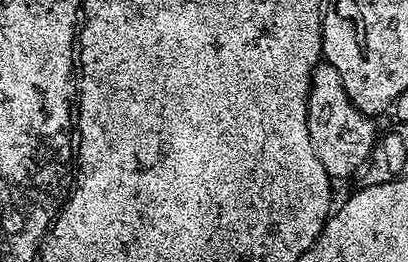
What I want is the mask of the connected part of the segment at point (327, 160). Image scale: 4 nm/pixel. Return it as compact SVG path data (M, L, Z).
M318 62L310 78L310 96L306 99L306 124L308 137L312 137L312 149L316 149L316 157L320 157L320 165L324 165L331 180L346 179L349 175L357 176L365 167L374 148L374 140L380 134L379 128L374 128L374 123L371 116L352 105L340 81L340 73L336 73L330 63Z

